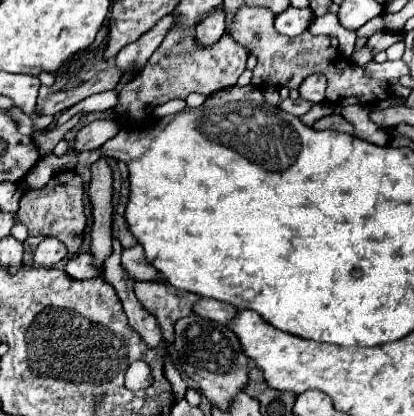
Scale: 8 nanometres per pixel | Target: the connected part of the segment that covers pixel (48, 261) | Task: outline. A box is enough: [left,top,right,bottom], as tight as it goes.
[34,238,66,268]

